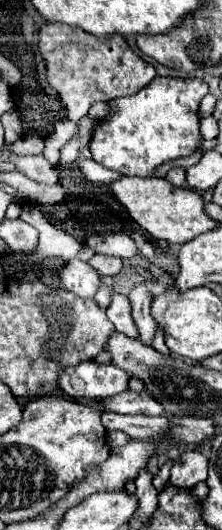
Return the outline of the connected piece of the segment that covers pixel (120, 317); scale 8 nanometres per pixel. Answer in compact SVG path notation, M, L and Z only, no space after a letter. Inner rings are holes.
M113 294L111 296L111 304L107 308L107 318L111 320L111 324L115 326L117 332L127 334L129 338L139 336L137 326L135 326L133 318L131 318L131 304L129 304L127 296L123 296L123 294Z

